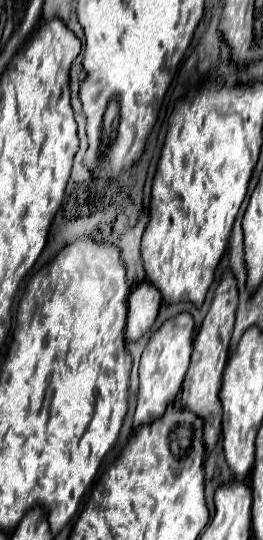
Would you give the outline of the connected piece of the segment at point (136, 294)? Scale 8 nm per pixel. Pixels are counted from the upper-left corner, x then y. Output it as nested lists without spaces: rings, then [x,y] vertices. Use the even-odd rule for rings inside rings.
[[[144,281],[134,287],[128,295],[128,323],[126,323],[126,341],[138,341],[150,327],[158,315],[162,295],[160,291]]]

